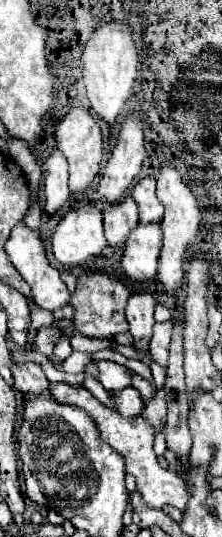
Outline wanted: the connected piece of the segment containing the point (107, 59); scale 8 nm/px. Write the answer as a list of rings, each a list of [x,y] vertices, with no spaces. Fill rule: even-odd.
[[[115,21],[99,25],[83,51],[83,79],[87,85],[89,105],[101,121],[107,121],[107,125],[111,127],[115,125],[115,121],[119,119],[131,97],[135,77],[137,77],[137,47],[131,39],[129,29]]]

